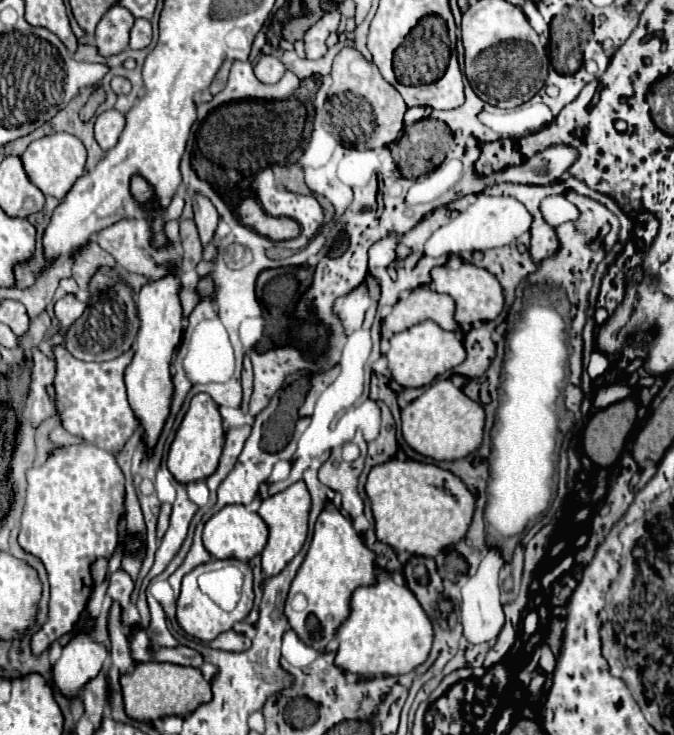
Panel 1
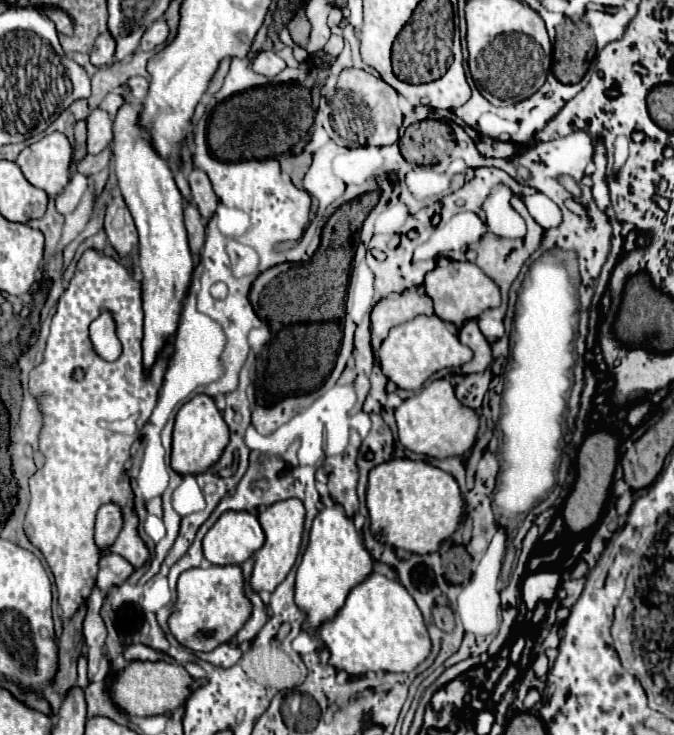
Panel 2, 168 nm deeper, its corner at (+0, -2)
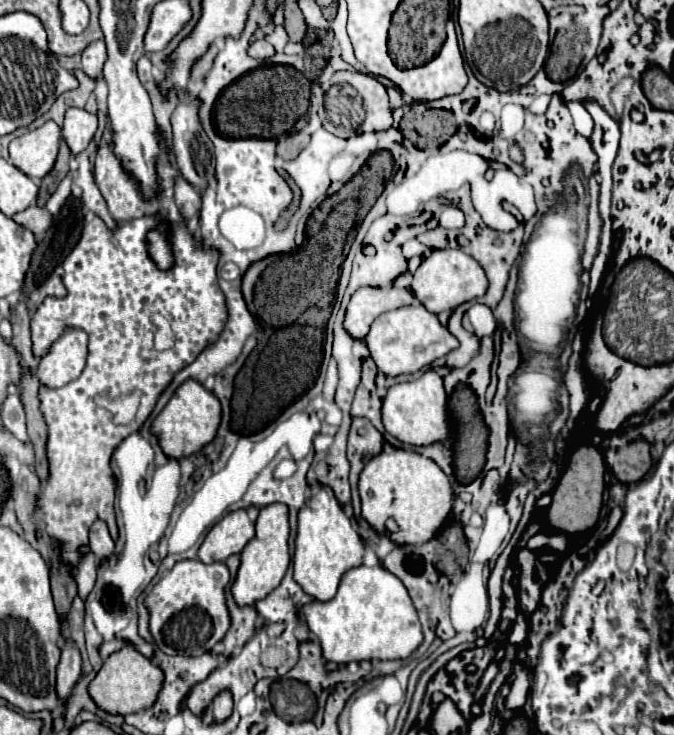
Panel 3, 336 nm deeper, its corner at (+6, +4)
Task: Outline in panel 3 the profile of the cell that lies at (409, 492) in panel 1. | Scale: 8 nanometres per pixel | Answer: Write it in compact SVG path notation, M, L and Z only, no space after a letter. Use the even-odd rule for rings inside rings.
M394 448L394 452L380 452L360 472L360 498L362 516L378 532L386 532L384 522L394 518L398 524L396 534L388 534L396 544L424 544L442 528L452 512L452 486L440 466L412 450Z

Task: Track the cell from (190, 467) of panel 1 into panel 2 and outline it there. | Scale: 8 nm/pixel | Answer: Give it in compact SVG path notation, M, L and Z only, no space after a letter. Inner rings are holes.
M198 394L192 400L188 400L176 414L170 464L174 472L178 472L180 476L202 474L218 462L226 444L228 444L228 428L226 428L226 422L222 420L220 410L216 408L210 396Z

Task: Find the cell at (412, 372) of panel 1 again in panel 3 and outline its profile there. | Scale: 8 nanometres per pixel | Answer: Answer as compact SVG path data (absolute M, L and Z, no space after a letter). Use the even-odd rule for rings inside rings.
M420 304L402 306L402 308L380 314L372 322L364 342L378 370L384 372L386 376L414 374L458 346L458 340L438 322L438 318L432 312L424 310L424 306Z

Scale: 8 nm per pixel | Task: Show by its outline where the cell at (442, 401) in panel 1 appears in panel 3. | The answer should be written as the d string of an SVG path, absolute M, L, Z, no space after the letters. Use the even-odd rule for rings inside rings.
M426 370L416 380L390 386L386 398L382 400L382 424L386 432L390 432L394 438L398 438L404 444L430 446L434 442L442 442L450 432L442 378L434 370Z

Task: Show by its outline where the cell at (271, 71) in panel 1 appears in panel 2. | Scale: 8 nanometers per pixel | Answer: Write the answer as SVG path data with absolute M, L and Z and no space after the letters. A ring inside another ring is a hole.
M260 52L256 56L256 60L252 62L252 68L256 74L262 74L266 78L274 78L286 68L286 62L282 58L278 58L274 52Z

